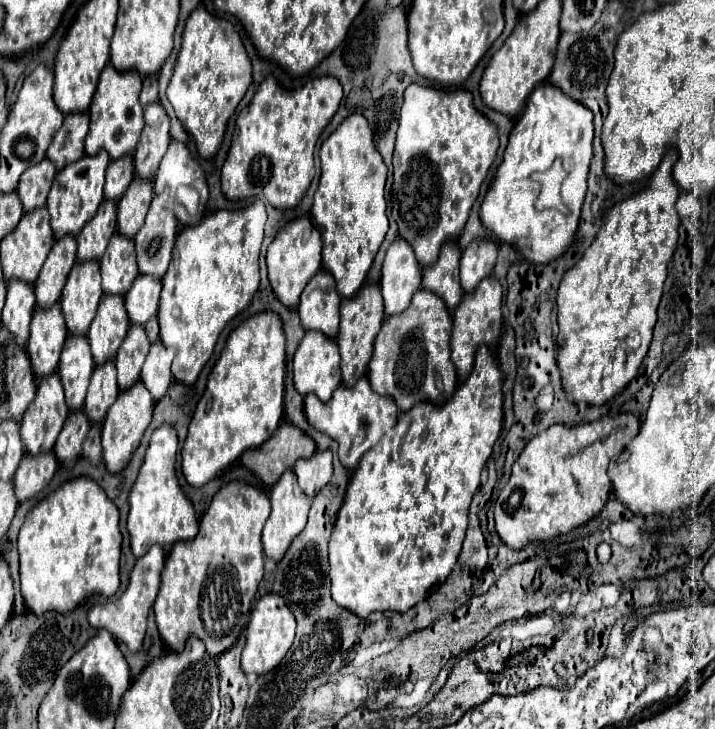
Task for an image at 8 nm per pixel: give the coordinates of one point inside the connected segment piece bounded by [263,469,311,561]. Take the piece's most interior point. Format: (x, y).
(288, 517)

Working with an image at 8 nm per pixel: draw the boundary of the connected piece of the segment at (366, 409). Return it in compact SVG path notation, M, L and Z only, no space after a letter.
M367 377L359 379L359 383L355 387L339 385L335 389L335 395L331 397L331 403L323 403L315 395L305 395L307 421L315 429L319 429L321 433L329 435L331 439L335 439L339 443L339 461L347 469L355 469L359 465L359 459L363 457L363 453L395 425L397 413L399 413L399 409L395 405L395 401L389 397L377 395L371 389Z

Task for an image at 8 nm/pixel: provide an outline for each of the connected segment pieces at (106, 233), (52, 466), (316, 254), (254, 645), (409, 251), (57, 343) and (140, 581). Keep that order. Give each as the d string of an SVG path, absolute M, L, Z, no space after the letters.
M103 199L95 217L75 237L79 259L87 261L87 259L101 259L103 257L103 251L105 251L111 235L117 231L115 211L117 211L115 201Z
M49 451L47 455L25 453L23 463L19 463L19 471L13 477L19 501L27 501L41 489L45 489L57 471L57 463L59 461L53 451Z
M299 217L289 221L273 239L273 243L267 247L267 269L269 269L269 281L279 301L283 301L287 307L299 305L299 295L305 289L307 281L319 271L321 267L321 249L323 241L319 231L315 231L309 217Z
M267 593L265 597L261 597L249 617L249 625L247 625L247 643L241 655L241 667L247 675L265 675L269 673L289 651L289 647L293 645L293 637L295 637L295 617L289 611L287 603L283 599L279 599L279 595L275 593Z
M397 237L395 243L387 249L383 275L381 275L381 291L385 301L385 315L399 315L411 303L413 293L421 287L421 267L415 259L413 247Z
M59 303L47 309L37 307L31 321L31 335L27 341L27 353L37 377L57 371L59 355L67 339L67 325Z
M153 545L141 559L137 559L135 567L129 573L129 583L125 593L113 603L113 605L93 605L89 609L89 623L95 629L107 629L117 641L123 641L129 651L139 651L143 637L145 637L145 629L147 629L147 615L149 609L155 603L157 591L159 591L159 575L163 571L163 563L165 563L165 551L161 545Z

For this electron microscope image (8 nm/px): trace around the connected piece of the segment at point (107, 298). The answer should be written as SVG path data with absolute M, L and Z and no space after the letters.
M103 295L97 315L91 323L91 353L95 363L105 363L115 357L125 333L129 329L129 317L125 311L125 301L121 295Z

